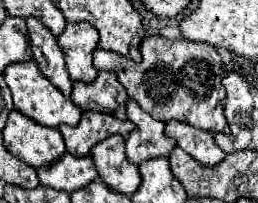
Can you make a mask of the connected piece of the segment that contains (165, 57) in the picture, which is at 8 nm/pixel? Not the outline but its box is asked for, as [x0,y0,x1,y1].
[93,35,227,133]

